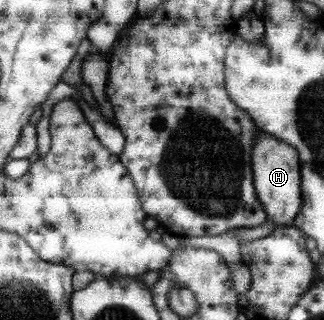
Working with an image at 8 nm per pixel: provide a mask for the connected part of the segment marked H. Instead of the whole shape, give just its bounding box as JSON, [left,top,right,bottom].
[252,131,304,229]

